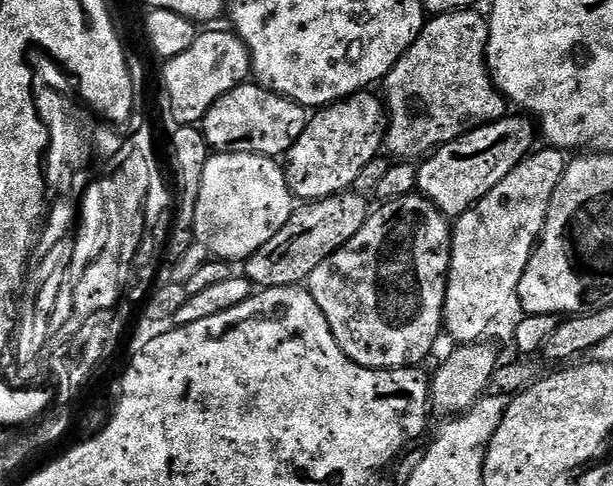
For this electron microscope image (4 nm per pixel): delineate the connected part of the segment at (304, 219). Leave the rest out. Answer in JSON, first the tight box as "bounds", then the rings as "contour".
{"bounds":[245,190,369,290],"contour":[[[348,190],[337,196],[312,200],[296,207],[289,222],[285,222],[285,226],[281,226],[281,230],[277,230],[277,234],[273,234],[273,238],[261,246],[261,250],[247,259],[245,276],[259,290],[302,285],[313,274],[313,270],[325,262],[325,258],[345,246],[345,242],[349,242],[349,238],[353,238],[353,234],[365,226],[369,215],[367,200],[366,195]]]}

